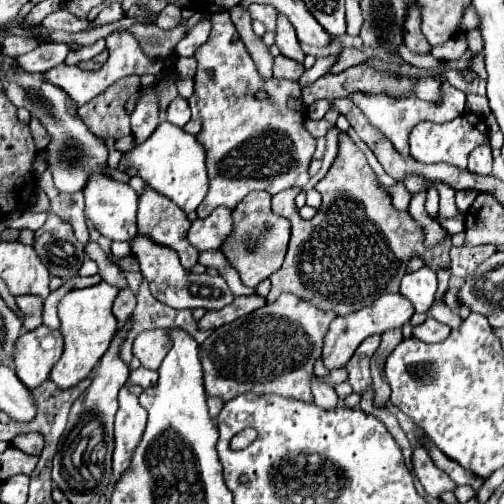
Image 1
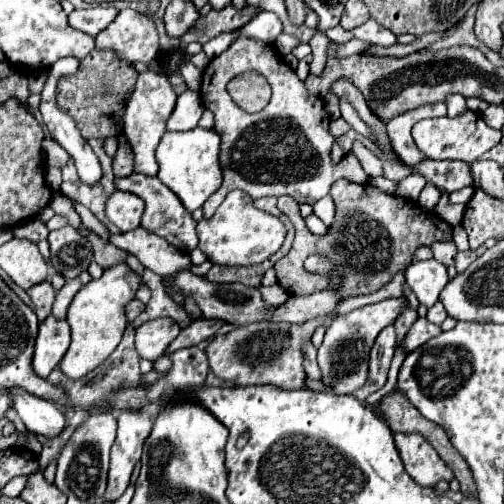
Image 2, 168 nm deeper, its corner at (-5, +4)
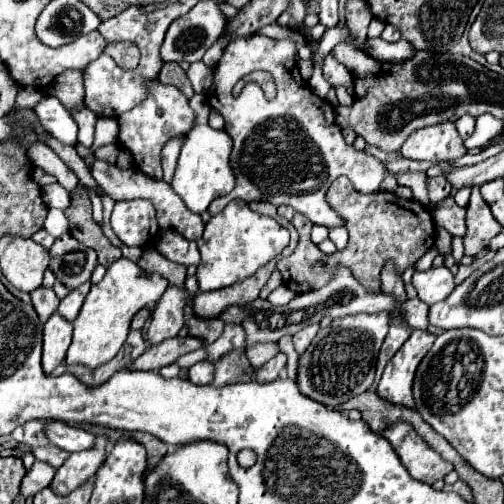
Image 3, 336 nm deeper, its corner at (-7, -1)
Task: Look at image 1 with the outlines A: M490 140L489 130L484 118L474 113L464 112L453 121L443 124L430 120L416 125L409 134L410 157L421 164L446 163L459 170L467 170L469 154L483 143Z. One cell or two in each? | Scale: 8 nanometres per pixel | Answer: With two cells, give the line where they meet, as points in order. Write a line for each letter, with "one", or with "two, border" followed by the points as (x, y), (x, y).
A: one

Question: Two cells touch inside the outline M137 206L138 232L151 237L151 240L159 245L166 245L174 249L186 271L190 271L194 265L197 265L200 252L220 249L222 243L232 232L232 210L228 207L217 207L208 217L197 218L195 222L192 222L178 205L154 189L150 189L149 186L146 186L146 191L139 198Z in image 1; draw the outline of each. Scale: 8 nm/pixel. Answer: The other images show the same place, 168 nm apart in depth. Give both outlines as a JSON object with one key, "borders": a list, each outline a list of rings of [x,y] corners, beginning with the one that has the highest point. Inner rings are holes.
{"borders":[[[[146,186],[146,191],[139,198],[137,206],[136,219],[138,232],[151,237],[151,240],[159,243],[159,245],[166,245],[166,247],[174,249],[181,260],[181,265],[183,265],[186,271],[190,271],[194,265],[197,265],[200,252],[191,245],[187,238],[192,221],[189,221],[187,214],[178,205],[175,205],[167,197],[160,195],[154,189],[150,189],[149,186]]],[[[217,207],[204,219],[197,218],[192,222],[187,238],[199,252],[220,249],[222,243],[232,232],[232,210],[228,207]]]]}

